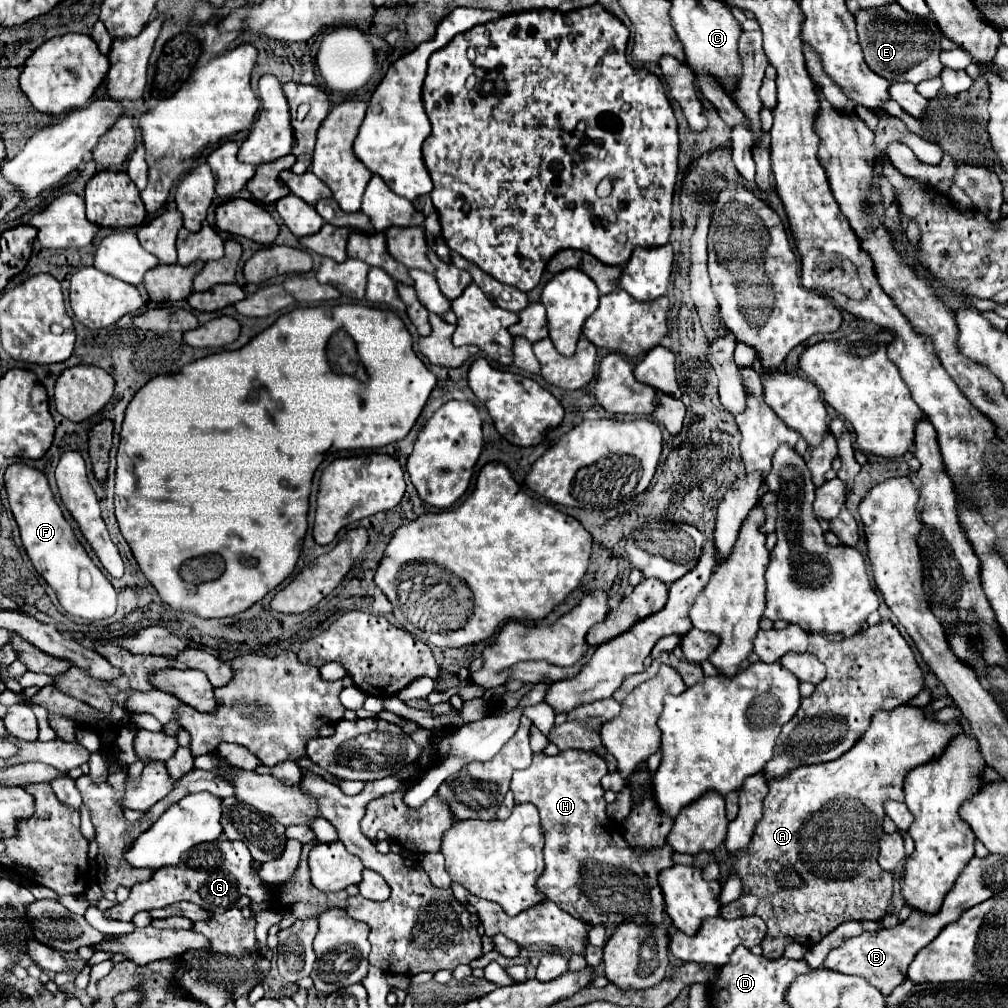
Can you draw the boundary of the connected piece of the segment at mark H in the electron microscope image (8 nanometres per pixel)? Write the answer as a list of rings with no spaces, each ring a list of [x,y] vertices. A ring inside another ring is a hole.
[[[560,751],[556,757],[546,757],[544,753],[538,753],[534,755],[532,759],[532,765],[524,770],[517,770],[512,776],[512,793],[514,794],[514,801],[516,804],[521,803],[534,803],[540,811],[540,823],[542,823],[542,831],[544,831],[544,837],[546,837],[546,845],[544,845],[544,861],[546,861],[546,869],[542,873],[542,877],[538,879],[538,889],[546,895],[548,901],[554,901],[562,911],[570,913],[572,917],[576,919],[582,919],[584,923],[592,923],[592,925],[606,925],[608,929],[614,929],[618,927],[618,923],[626,921],[628,917],[630,919],[636,919],[638,915],[638,923],[646,923],[646,921],[654,921],[658,923],[658,919],[662,919],[662,913],[664,913],[664,899],[660,897],[660,885],[658,885],[658,873],[666,867],[672,867],[672,855],[674,855],[674,849],[666,843],[662,847],[652,847],[652,849],[644,849],[644,851],[634,851],[634,847],[630,847],[626,843],[626,839],[622,837],[620,833],[620,827],[608,819],[606,815],[606,801],[604,801],[604,789],[600,785],[600,779],[608,773],[608,765],[606,765],[606,759],[602,755],[598,755],[596,751]]]

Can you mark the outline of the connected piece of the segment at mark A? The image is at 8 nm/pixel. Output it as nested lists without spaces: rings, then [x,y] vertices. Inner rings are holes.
[[[902,705],[894,707],[892,711],[878,711],[866,729],[866,735],[834,763],[796,767],[790,771],[790,775],[768,783],[770,793],[764,799],[764,815],[754,829],[750,845],[746,851],[742,849],[730,857],[732,869],[736,869],[736,875],[742,879],[742,895],[724,905],[720,915],[724,919],[738,919],[746,915],[758,915],[764,919],[768,935],[762,941],[762,949],[770,959],[782,957],[788,943],[800,943],[806,947],[816,945],[824,935],[834,931],[844,921],[880,921],[890,905],[894,883],[894,873],[884,871],[876,861],[878,839],[884,833],[882,805],[886,799],[904,799],[906,773],[922,763],[938,759],[948,743],[962,733],[966,731],[958,721],[940,723],[930,719],[922,707]],[[782,867],[794,867],[800,875],[804,875],[806,885],[802,889],[782,891],[776,883],[776,875]]]

